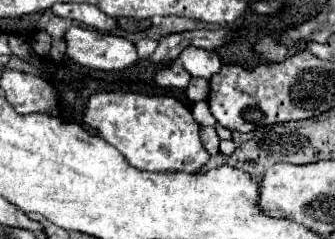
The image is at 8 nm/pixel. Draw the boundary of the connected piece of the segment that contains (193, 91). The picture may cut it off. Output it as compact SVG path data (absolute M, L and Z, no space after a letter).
M194 77L194 79L190 81L186 93L188 93L188 99L190 99L190 101L202 101L202 99L208 97L208 89L210 89L210 83L208 83L206 79Z

